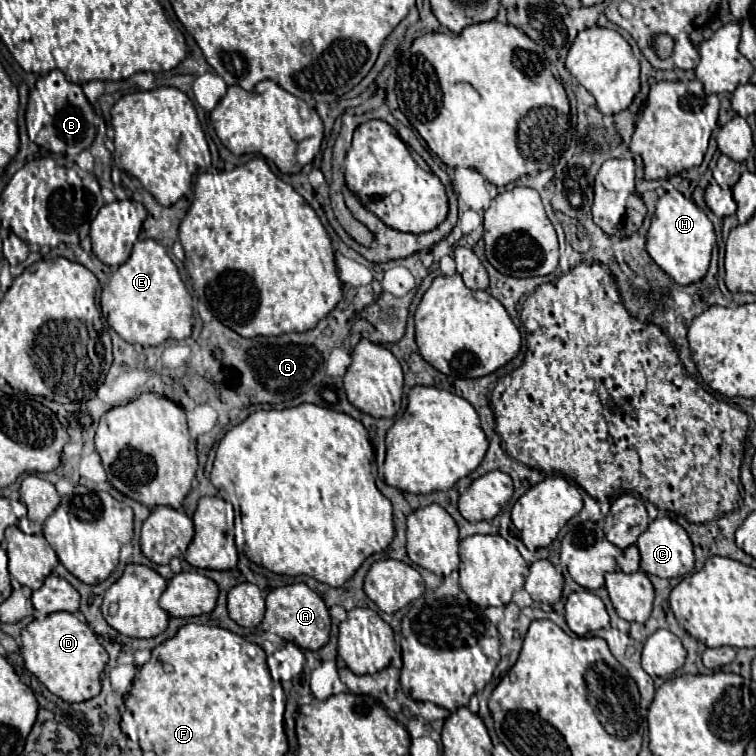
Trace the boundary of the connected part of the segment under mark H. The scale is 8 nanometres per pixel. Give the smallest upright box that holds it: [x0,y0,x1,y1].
[647,189,713,285]

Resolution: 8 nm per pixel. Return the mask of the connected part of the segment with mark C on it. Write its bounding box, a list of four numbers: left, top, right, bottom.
[637,517,695,577]

